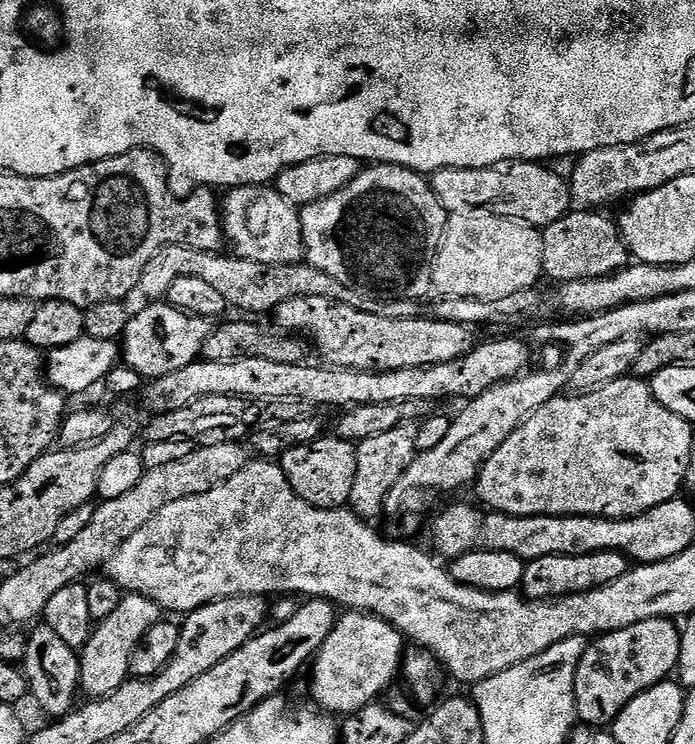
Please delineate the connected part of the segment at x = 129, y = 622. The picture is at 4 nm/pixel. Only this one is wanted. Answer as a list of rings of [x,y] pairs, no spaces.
[[[128,594],[123,597],[118,606],[118,610],[114,610],[114,614],[110,614],[110,618],[99,621],[92,629],[92,637],[88,643],[84,645],[79,653],[80,658],[80,686],[83,695],[88,698],[99,698],[108,696],[114,690],[118,690],[118,686],[122,686],[130,678],[132,670],[132,659],[134,658],[134,650],[144,641],[144,635],[148,633],[155,624],[159,624],[162,619],[162,609],[159,604],[153,602],[145,596]]]

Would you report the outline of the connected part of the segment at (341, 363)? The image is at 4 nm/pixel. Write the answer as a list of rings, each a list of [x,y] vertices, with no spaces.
[[[290,298],[290,302],[282,302],[276,308],[274,319],[277,329],[311,338],[325,365],[359,372],[410,370],[454,362],[454,358],[462,358],[478,343],[472,333],[475,331],[466,324],[427,320],[424,314],[418,318],[378,318],[378,314],[366,314],[366,310],[330,298]]]

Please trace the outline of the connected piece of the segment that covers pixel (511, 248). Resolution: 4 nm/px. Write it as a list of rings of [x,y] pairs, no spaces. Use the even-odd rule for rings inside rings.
[[[467,212],[451,214],[446,222],[444,237],[434,262],[432,271],[432,287],[441,297],[457,296],[458,298],[478,298],[479,300],[497,300],[510,298],[510,294],[518,294],[527,288],[536,288],[544,276],[542,266],[541,229],[530,226],[514,218],[502,218],[485,212]]]

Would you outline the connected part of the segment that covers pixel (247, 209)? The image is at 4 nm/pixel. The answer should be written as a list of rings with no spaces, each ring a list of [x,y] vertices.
[[[234,188],[222,200],[222,219],[227,243],[235,255],[250,262],[263,264],[299,264],[305,259],[300,209],[295,208],[282,194],[264,190],[248,204],[247,188]]]

